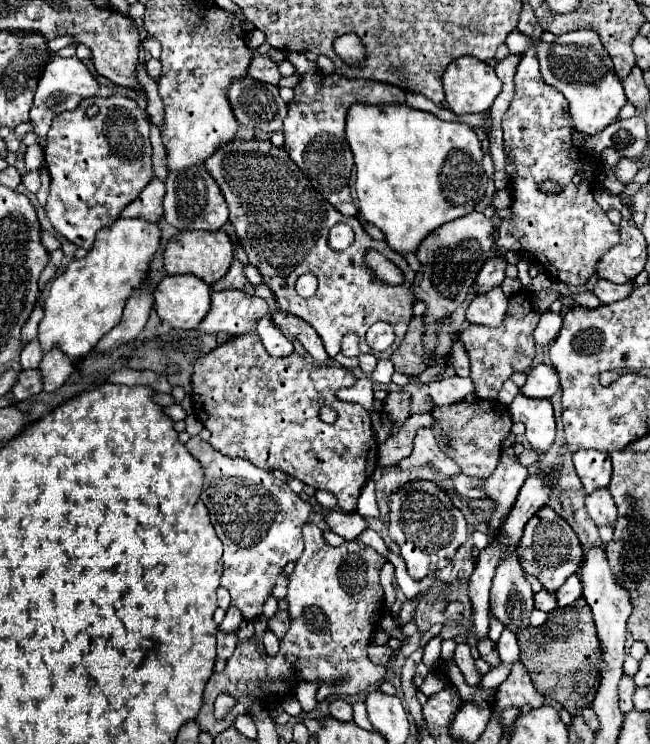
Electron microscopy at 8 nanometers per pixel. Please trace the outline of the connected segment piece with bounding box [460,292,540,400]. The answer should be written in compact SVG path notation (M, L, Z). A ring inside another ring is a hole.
M516 294L510 298L504 322L498 328L488 326L466 326L460 332L460 340L470 358L470 378L476 388L476 396L482 400L496 400L498 390L514 372L528 372L536 354L532 332L540 316L532 310L532 294Z

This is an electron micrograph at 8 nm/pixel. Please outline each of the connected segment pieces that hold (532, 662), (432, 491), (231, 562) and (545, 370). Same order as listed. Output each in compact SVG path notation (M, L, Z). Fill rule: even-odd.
M578 598L572 606L548 612L548 618L540 628L520 630L516 638L520 646L520 662L526 666L532 684L542 696L560 702L572 716L592 704L600 684L600 650L592 612L584 598Z
M412 480L390 494L390 538L400 546L408 574L424 580L428 574L450 564L454 552L468 538L464 514L452 504L450 496L434 482Z
M192 436L186 448L202 464L204 486L200 498L224 544L224 574L220 586L228 588L232 604L242 612L244 620L254 620L262 612L264 600L272 594L276 576L288 562L300 558L304 548L302 526L308 522L312 508L272 472L260 470L244 458L222 456L200 436Z
M538 364L528 372L528 382L522 388L522 394L528 398L552 398L560 388L558 372L548 364Z

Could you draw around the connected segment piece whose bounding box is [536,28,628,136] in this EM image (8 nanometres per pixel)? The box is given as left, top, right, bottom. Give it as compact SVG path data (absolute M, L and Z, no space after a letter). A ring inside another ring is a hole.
M580 28L558 36L552 44L538 44L538 60L542 64L542 78L558 88L564 98L570 102L570 116L574 126L582 134L602 132L608 124L612 124L620 112L620 108L628 102L622 82L614 72L614 64L604 50L600 36L596 30Z

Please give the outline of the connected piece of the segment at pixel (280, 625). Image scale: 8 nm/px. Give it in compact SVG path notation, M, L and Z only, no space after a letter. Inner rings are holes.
M278 610L278 612L274 614L274 618L268 620L268 628L270 628L278 638L284 638L288 626L290 626L290 616L288 616L286 610Z

